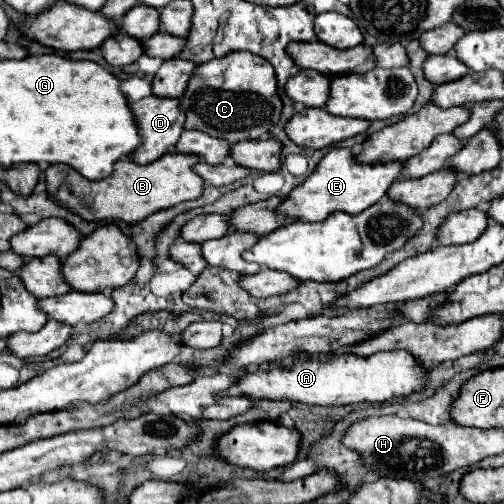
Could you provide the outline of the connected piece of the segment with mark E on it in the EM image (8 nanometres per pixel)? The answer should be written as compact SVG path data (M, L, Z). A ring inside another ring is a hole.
M333 148L327 152L313 174L295 186L285 200L277 206L277 212L289 220L305 220L305 222L319 222L325 220L333 212L347 212L357 214L367 210L369 206L377 204L383 196L387 196L389 186L399 180L401 162L379 162L379 164L357 164L355 154L349 148Z

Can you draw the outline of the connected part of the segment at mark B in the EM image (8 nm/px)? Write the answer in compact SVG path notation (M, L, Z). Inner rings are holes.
M179 152L165 154L147 166L139 166L125 158L115 164L113 176L107 176L99 182L83 178L79 172L73 172L73 168L65 164L51 164L43 174L49 198L59 206L63 208L67 206L67 210L77 212L83 220L87 222L123 220L127 224L135 224L157 210L171 208L179 202L195 200L197 196L201 196L203 180L193 172L193 164L197 162L199 158L195 154L179 154Z

